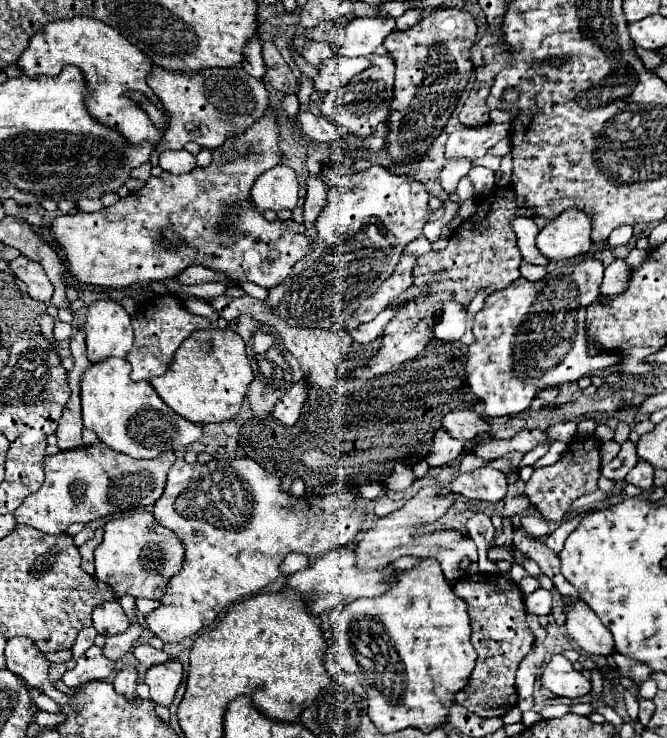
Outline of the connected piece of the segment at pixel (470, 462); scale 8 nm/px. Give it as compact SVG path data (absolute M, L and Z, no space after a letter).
M466 454L462 460L460 460L460 472L472 472L472 470L478 470L478 468L482 468L482 466L486 466L488 464L488 460L484 460L484 458L478 458L478 456L474 456L474 454Z

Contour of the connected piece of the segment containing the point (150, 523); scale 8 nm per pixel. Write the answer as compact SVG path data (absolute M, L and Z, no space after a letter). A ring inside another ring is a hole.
M136 512L104 524L104 538L94 550L94 558L94 580L108 584L116 598L130 594L134 598L160 600L166 582L182 570L184 546L172 530L156 522L152 512Z

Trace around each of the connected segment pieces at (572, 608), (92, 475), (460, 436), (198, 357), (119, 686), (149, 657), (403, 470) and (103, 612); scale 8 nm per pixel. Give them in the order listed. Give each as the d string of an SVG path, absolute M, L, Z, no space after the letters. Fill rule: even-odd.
M586 602L566 604L566 628L578 646L592 656L610 656L614 652L614 638L600 618L586 606Z
M96 444L94 452L88 448L74 448L46 456L46 480L42 488L28 496L14 512L16 526L32 526L46 534L62 534L74 522L88 524L96 518L152 506L164 492L166 474L174 464L172 450L162 452L154 460L136 460L126 454L114 452L104 444Z
M454 410L442 418L442 428L446 428L452 438L468 442L476 434L490 430L490 422L474 410Z
M198 330L176 350L170 370L150 384L158 396L180 416L194 424L224 422L238 414L252 382L252 370L246 358L244 340L234 330Z
M124 666L116 678L114 678L114 688L118 694L126 696L126 698L134 698L134 692L136 692L136 680L138 680L138 672L136 672L136 666Z
M136 646L134 648L134 656L140 664L144 664L146 668L150 666L156 666L156 664L164 664L168 660L172 660L170 654L166 654L164 650L156 650L152 646Z
M398 462L394 466L394 472L386 480L386 488L394 490L394 492L400 492L400 490L406 490L408 486L412 486L414 480L416 480L416 476L414 476L412 468L406 466L406 464L402 464L402 462Z
M118 600L107 601L100 604L94 612L92 612L92 620L94 620L94 628L98 634L102 636L114 636L114 634L122 634L130 626L122 606Z

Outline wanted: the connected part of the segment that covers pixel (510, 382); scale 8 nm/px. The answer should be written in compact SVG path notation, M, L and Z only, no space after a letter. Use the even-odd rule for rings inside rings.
M586 256L582 262L556 268L540 282L518 278L506 290L498 290L486 298L484 308L474 318L476 344L468 346L466 354L468 384L472 392L484 402L486 416L516 416L530 406L538 390L576 382L586 374L606 370L618 362L614 354L604 352L602 356L588 356L586 352L586 306L600 296L598 288L602 284L602 274L602 262Z

